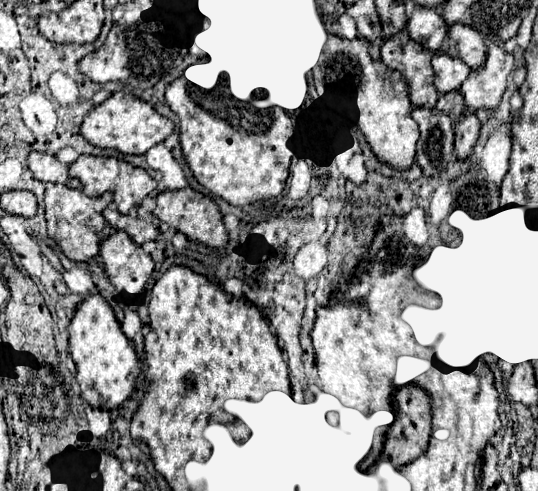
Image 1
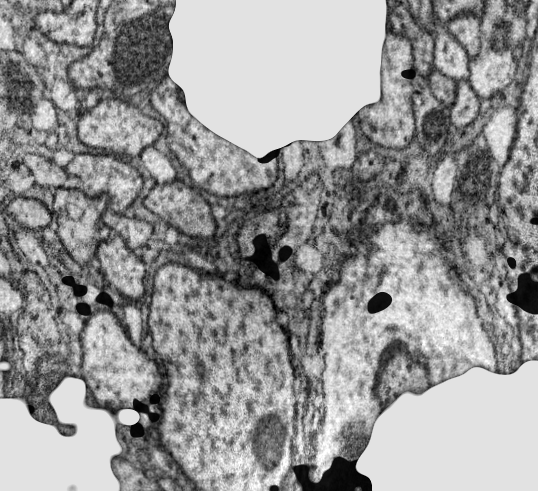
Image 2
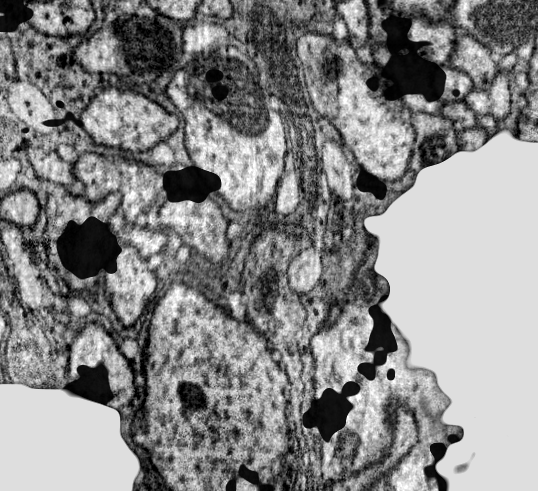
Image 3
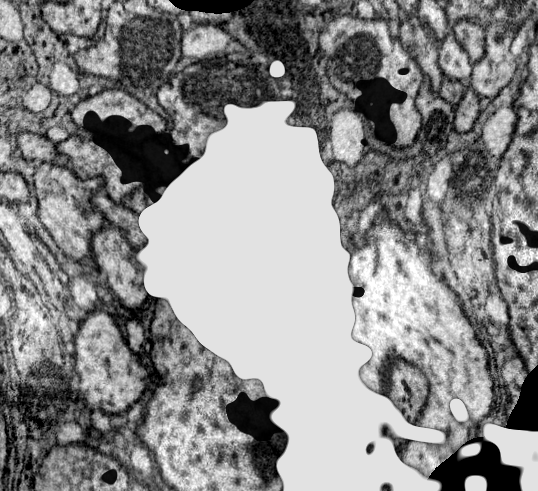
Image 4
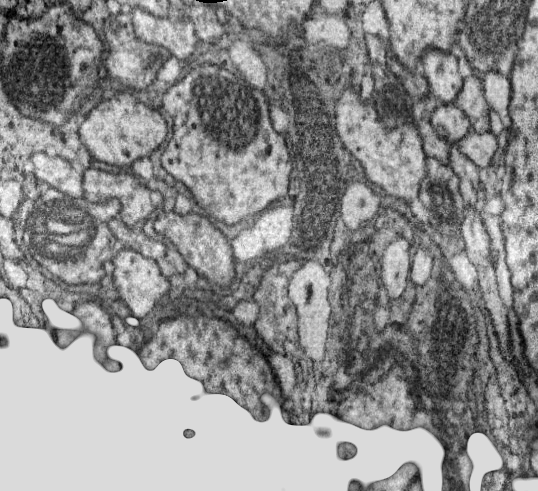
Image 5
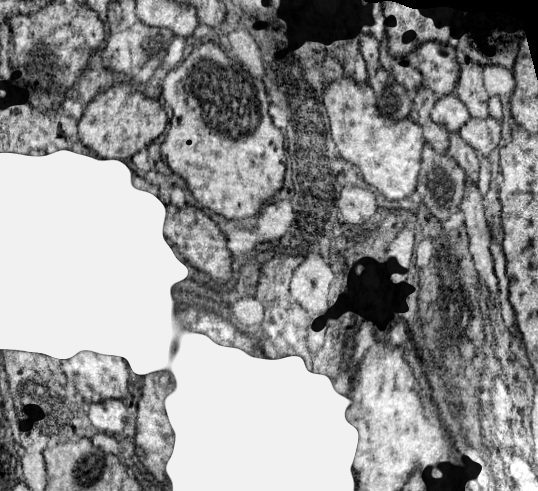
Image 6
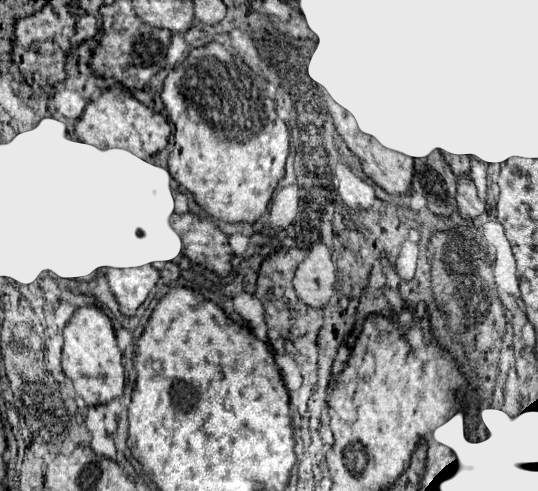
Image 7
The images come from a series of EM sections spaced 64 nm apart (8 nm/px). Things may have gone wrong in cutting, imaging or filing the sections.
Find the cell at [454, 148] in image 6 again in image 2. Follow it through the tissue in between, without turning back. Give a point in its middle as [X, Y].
[445, 90]

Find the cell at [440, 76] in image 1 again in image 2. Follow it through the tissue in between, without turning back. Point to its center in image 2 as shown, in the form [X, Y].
[450, 59]

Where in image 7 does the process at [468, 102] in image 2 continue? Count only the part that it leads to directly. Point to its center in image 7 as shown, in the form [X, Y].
[471, 206]

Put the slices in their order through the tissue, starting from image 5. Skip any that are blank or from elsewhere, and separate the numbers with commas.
5, 6, 7, 3, 1, 4, 2

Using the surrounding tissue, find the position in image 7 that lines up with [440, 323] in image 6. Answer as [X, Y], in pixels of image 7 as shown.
[450, 319]

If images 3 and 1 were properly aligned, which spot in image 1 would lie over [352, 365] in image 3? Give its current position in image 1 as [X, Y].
[357, 362]

